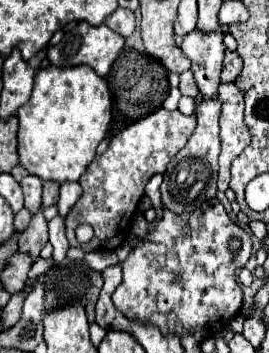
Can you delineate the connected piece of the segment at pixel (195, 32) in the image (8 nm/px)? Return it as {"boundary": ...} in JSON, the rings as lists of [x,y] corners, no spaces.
{"boundary":[[[219,26],[219,32],[203,32],[199,28],[193,28],[183,36],[181,50],[191,58],[191,70],[203,98],[217,98],[217,86],[221,84],[219,74],[225,52],[225,34],[227,26]]]}

